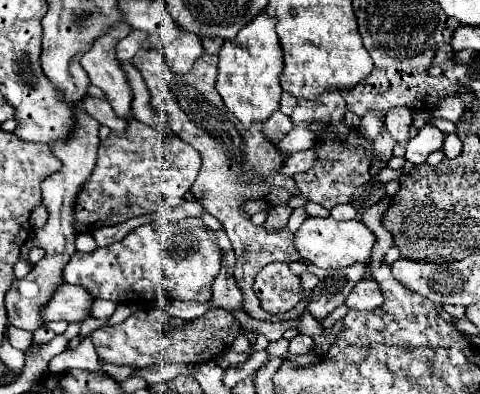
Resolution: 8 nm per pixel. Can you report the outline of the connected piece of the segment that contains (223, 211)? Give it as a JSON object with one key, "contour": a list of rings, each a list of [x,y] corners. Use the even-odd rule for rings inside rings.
{"contour":[[[139,50],[133,58],[137,70],[143,74],[149,92],[151,92],[151,104],[159,114],[167,116],[171,132],[175,132],[183,142],[191,144],[199,154],[201,154],[201,170],[191,186],[193,196],[199,196],[201,204],[209,214],[219,218],[225,226],[225,234],[229,236],[233,250],[237,254],[237,266],[233,270],[237,286],[243,290],[243,310],[251,314],[257,320],[271,320],[271,322],[281,322],[281,320],[293,320],[301,316],[307,308],[307,302],[311,298],[305,298],[305,302],[299,302],[295,308],[291,308],[287,314],[267,314],[259,306],[259,298],[255,298],[253,292],[253,282],[255,274],[271,262],[293,262],[299,260],[299,252],[295,250],[293,244],[293,234],[289,230],[283,232],[267,232],[263,226],[253,226],[249,216],[245,216],[239,210],[239,204],[253,198],[253,200],[265,200],[267,192],[271,186],[283,186],[287,190],[293,190],[293,178],[277,176],[283,156],[271,144],[265,134],[261,132],[261,124],[251,126],[249,130],[243,128],[243,124],[227,110],[223,104],[217,88],[215,88],[215,78],[217,78],[217,56],[215,54],[203,54],[197,62],[195,68],[185,74],[177,76],[169,70],[165,64],[165,58],[159,50]],[[235,172],[249,172],[249,174],[263,174],[265,182],[259,186],[249,186],[251,178],[229,178]]]}

